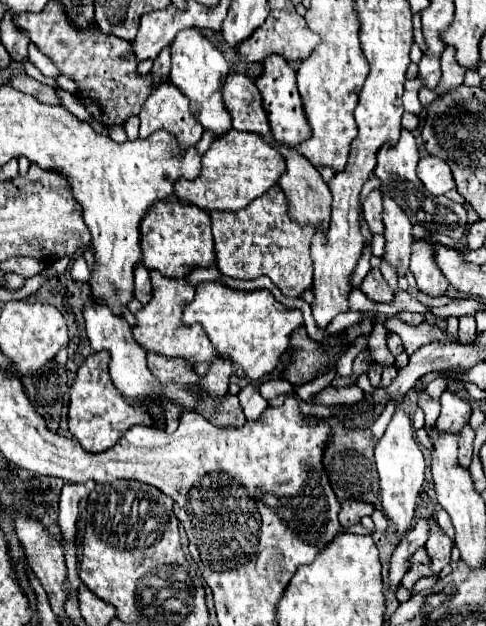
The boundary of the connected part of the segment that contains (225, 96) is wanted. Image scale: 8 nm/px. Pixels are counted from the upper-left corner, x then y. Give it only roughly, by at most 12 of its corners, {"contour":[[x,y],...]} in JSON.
{"contour":[[230,72],[222,102],[232,128],[270,138],[252,78]]}

